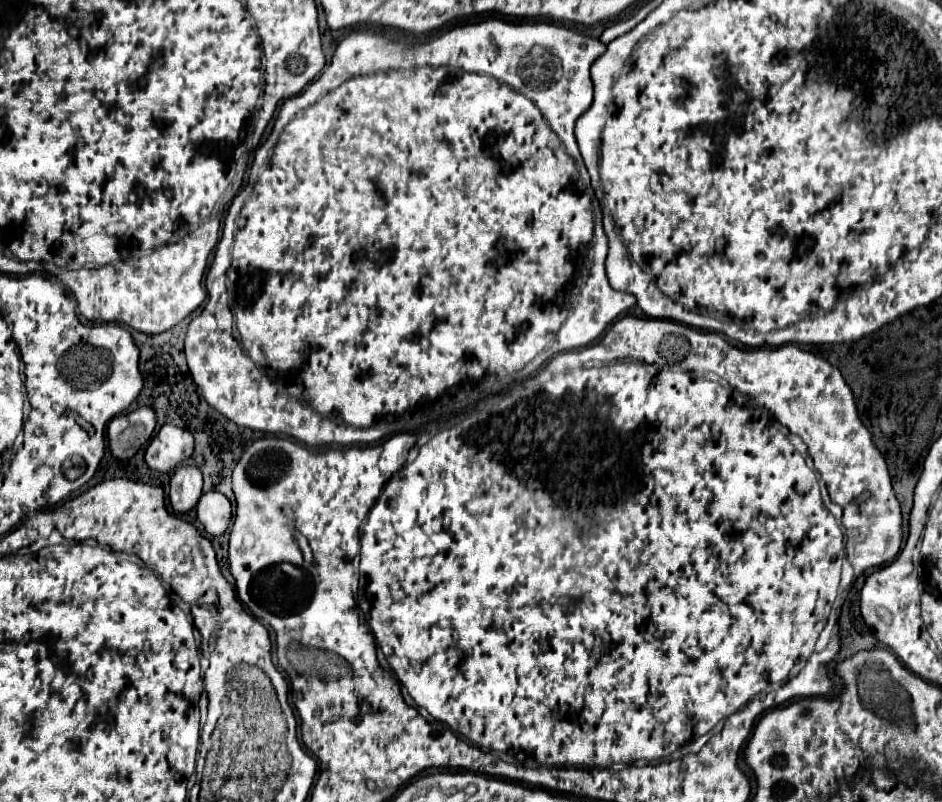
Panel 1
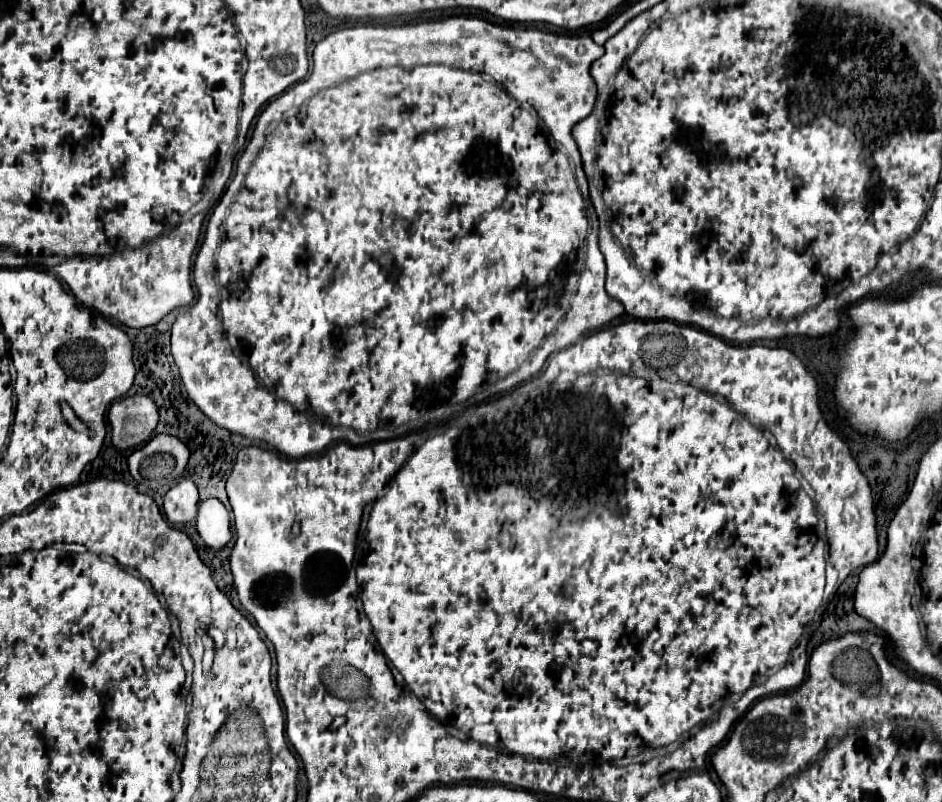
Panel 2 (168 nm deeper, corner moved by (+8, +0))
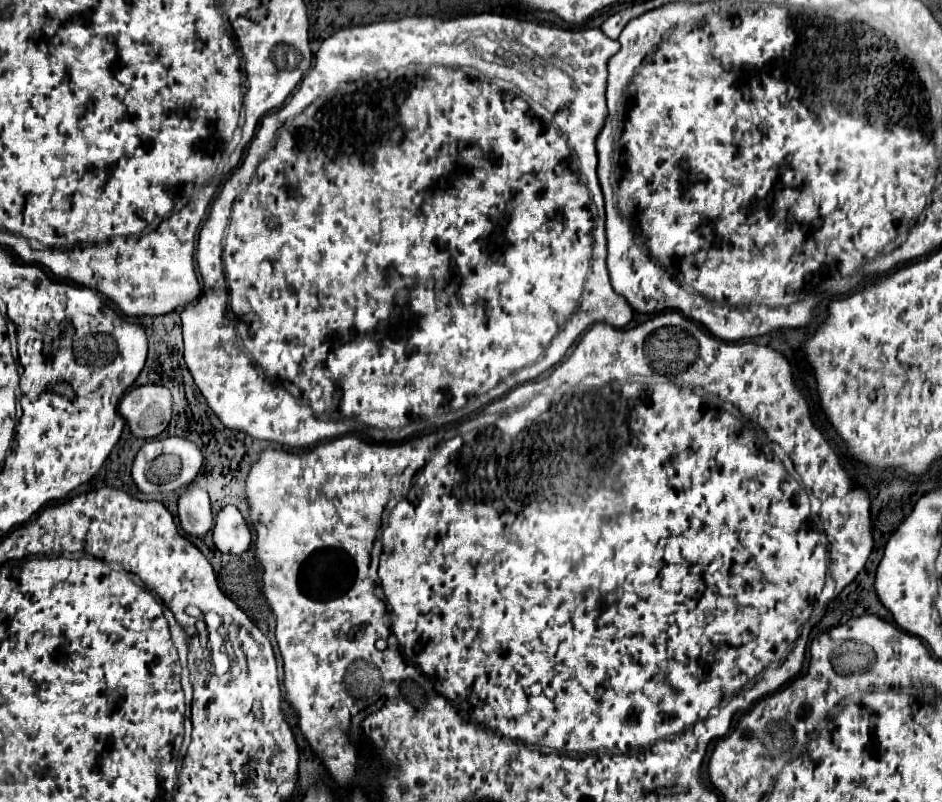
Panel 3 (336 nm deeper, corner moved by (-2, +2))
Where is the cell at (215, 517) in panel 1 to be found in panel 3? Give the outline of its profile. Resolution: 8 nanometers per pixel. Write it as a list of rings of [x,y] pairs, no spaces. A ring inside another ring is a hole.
[[[225,506],[213,526],[213,542],[223,554],[243,554],[251,546],[251,530],[247,520],[235,506]]]

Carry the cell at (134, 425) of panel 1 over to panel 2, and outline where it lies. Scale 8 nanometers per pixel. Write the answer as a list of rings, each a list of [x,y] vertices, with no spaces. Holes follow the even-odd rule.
[[[127,396],[111,404],[109,424],[113,444],[127,450],[147,442],[159,422],[159,408],[151,396]]]

